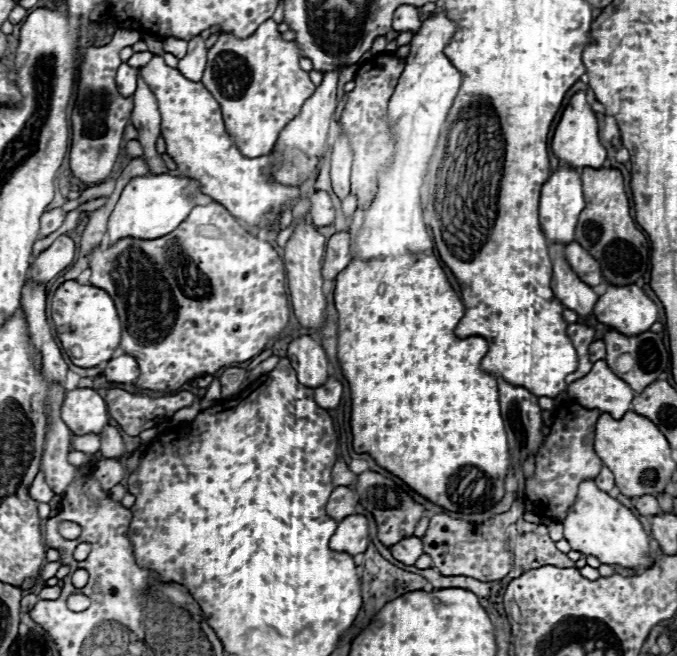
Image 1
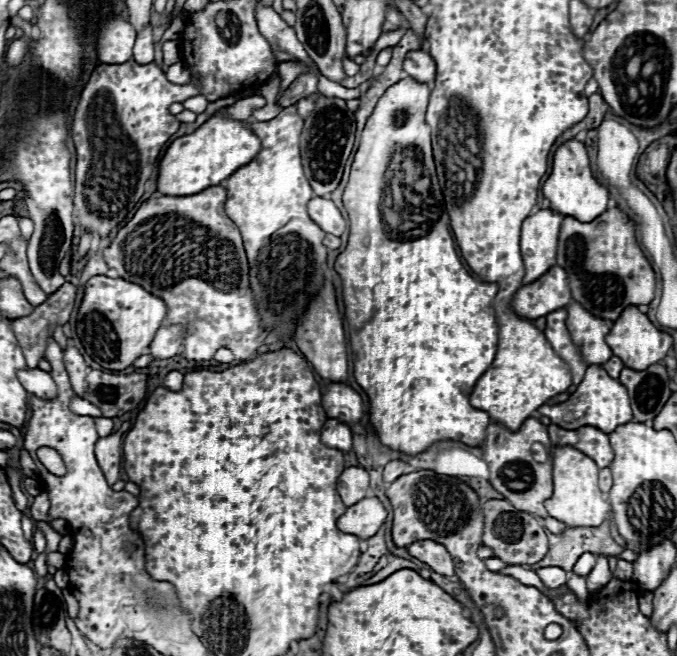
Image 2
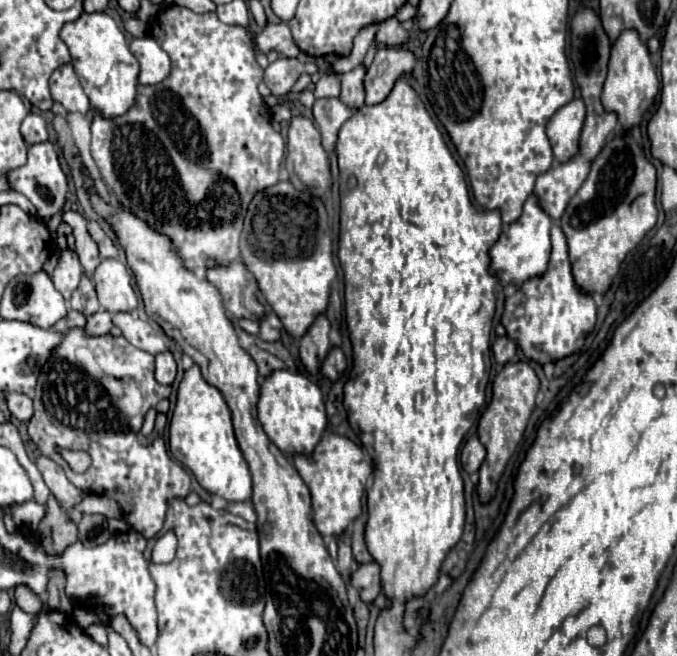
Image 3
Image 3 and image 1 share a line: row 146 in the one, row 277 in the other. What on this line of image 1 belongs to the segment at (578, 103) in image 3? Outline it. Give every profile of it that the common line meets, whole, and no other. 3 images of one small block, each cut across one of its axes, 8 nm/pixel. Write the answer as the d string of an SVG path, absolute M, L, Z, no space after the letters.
M562 244L550 246L550 258L552 258L552 264L554 264L554 276L552 276L554 296L568 310L574 310L580 318L588 318L594 310L598 294L592 290L592 286L584 284L572 272L570 264L564 260L564 246Z

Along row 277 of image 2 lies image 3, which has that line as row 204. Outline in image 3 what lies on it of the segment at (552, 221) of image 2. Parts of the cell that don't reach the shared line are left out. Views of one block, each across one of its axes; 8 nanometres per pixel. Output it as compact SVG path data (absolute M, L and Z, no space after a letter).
M532 194L524 204L524 212L520 220L510 224L508 232L500 234L498 242L490 250L490 258L492 258L490 270L492 274L496 274L500 284L514 282L516 286L520 286L524 280L544 274L550 256L550 228L552 228L552 218L540 206L538 196Z

